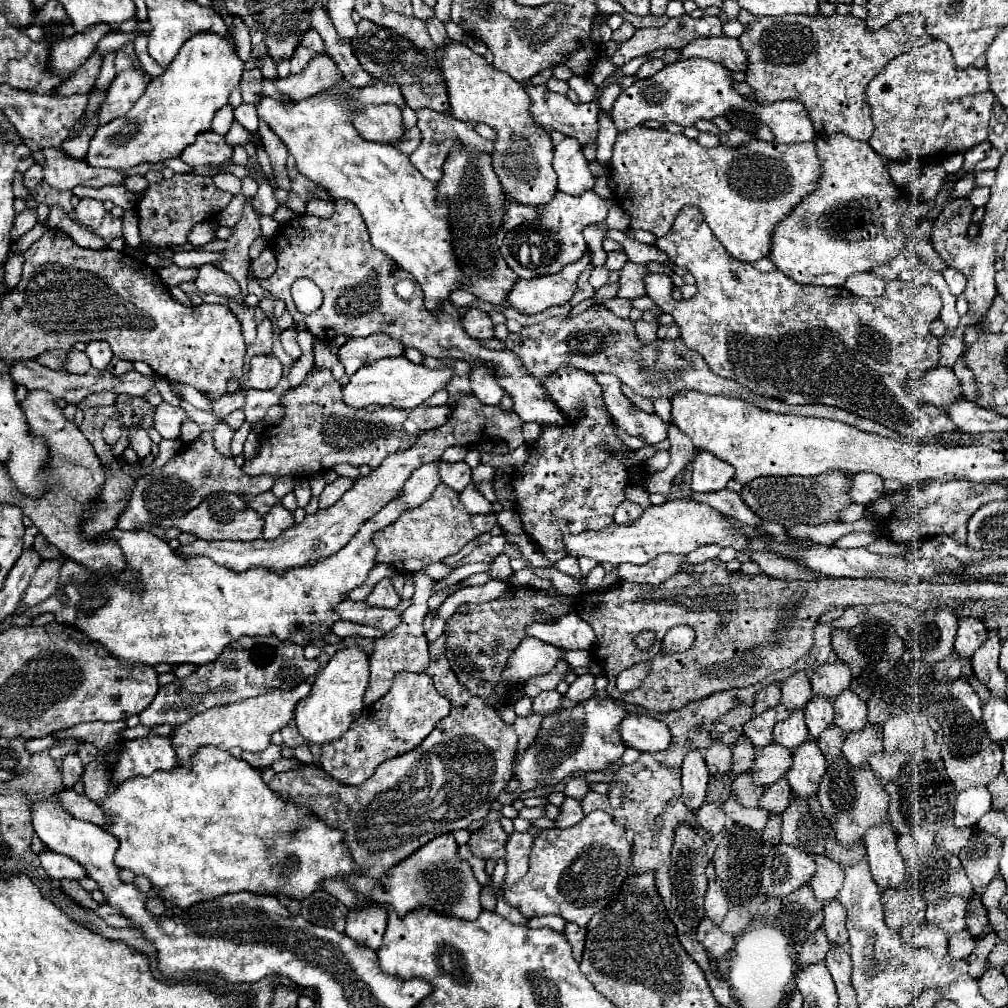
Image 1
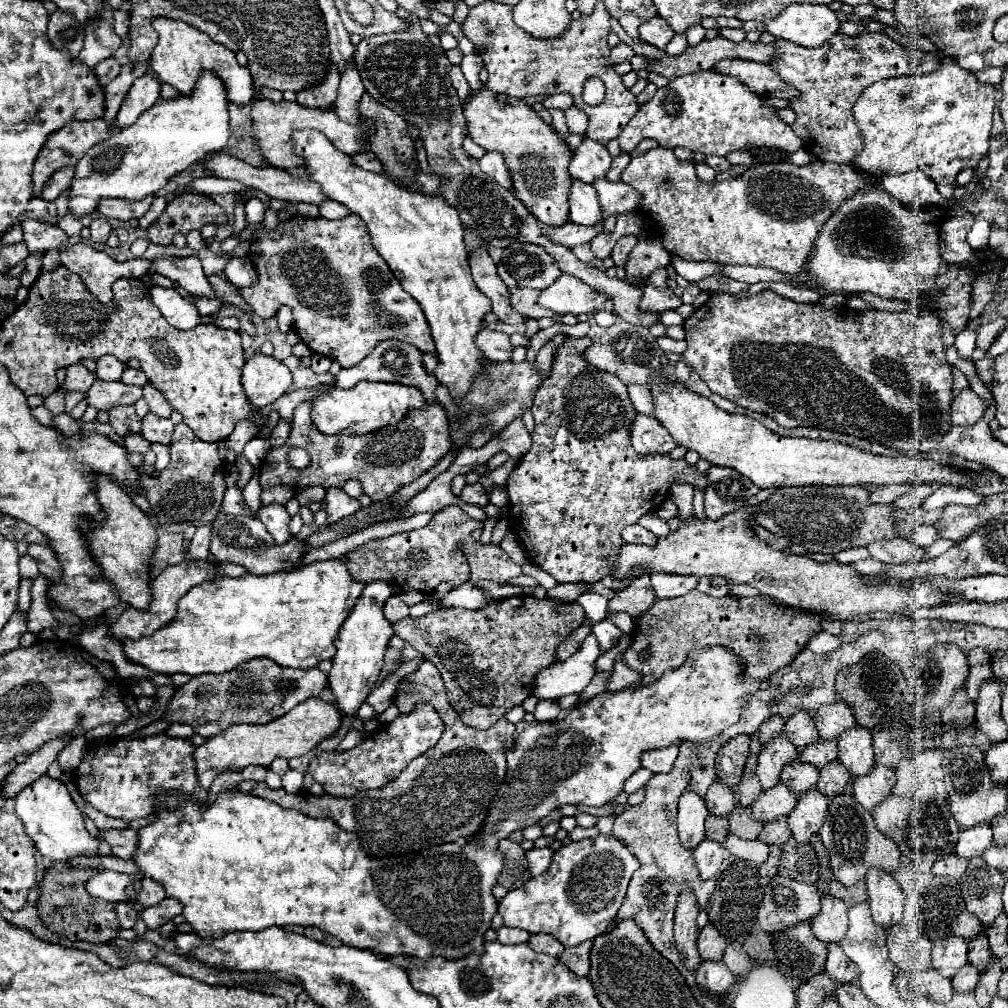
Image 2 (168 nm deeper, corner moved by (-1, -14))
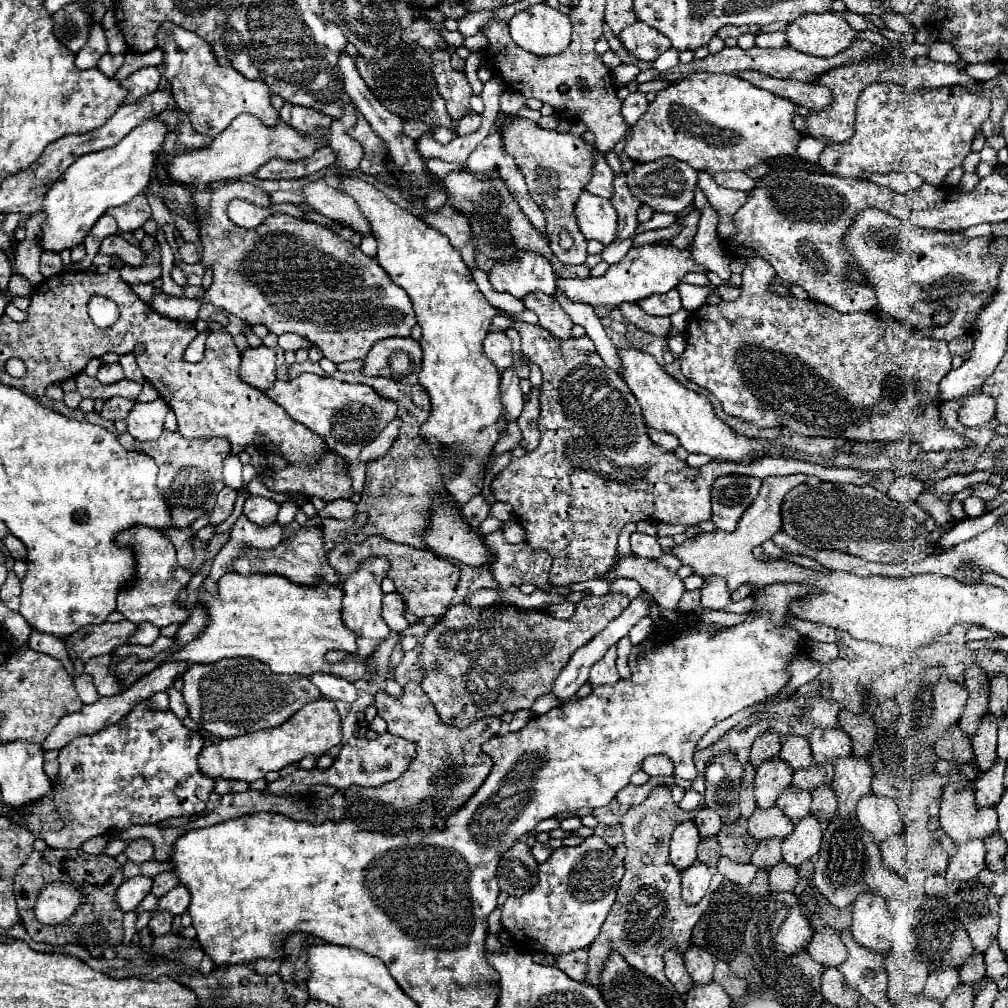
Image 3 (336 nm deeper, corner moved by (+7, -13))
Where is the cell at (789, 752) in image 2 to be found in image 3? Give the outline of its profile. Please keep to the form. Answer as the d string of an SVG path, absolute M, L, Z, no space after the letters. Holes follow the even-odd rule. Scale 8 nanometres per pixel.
M769 759L765 761L755 775L755 801L759 809L773 807L779 793L791 785L793 771L783 763L783 759Z

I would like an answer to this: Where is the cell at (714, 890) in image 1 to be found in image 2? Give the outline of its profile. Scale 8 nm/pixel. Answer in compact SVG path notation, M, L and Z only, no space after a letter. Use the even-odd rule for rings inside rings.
M707 924L699 932L699 954L703 960L721 960L723 950L725 950L725 938L719 934L715 924Z

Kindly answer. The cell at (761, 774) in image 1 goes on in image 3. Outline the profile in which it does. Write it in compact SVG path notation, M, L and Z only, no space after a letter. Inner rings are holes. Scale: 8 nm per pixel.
M777 807L757 809L755 815L747 821L747 831L757 841L763 841L763 839L783 841L787 839L787 835L791 835L793 823Z

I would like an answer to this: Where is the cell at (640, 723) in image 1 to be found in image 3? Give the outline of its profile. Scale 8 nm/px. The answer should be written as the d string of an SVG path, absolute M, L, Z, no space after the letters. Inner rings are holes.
M657 755L657 757L647 757L643 761L643 771L651 777L671 777L673 775L673 763L667 759L667 755Z

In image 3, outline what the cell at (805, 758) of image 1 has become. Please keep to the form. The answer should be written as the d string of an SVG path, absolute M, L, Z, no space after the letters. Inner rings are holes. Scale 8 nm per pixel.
M807 815L783 841L783 861L791 867L799 867L801 863L811 861L821 849L821 839L823 831L819 821L813 815Z

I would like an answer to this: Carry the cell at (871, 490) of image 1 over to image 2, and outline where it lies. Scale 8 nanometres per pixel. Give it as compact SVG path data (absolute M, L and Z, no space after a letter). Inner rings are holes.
M899 484L899 486L879 486L879 488L875 488L875 490L871 492L869 500L871 500L871 504L891 504L897 496L909 492L911 488L913 488L913 486L909 486L909 484Z

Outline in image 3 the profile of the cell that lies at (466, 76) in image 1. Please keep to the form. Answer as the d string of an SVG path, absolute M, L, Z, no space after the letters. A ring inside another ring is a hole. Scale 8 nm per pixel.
M503 117L501 135L503 135L505 151L517 161L521 173L525 175L531 197L535 199L535 203L539 203L539 207L545 213L551 251L559 257L561 263L583 265L587 259L585 257L587 239L579 231L579 225L575 219L575 203L579 195L585 191L587 179L591 179L591 155L595 153L595 145L589 145L583 141L583 137L575 137L571 133L541 129L533 121L521 119L521 117ZM561 229L567 229L575 239L575 245L569 251L561 249L559 245Z

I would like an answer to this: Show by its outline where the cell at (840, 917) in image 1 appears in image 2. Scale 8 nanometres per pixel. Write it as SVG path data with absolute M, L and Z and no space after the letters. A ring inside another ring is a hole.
M827 944L827 962L825 962L825 970L827 974L839 982L853 982L859 976L859 968L845 956L845 952L841 950L839 944Z

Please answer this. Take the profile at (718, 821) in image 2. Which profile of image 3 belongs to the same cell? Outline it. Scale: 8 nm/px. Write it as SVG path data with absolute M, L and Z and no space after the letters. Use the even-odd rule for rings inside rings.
M711 837L711 839L701 839L699 847L697 847L697 861L713 867L717 865L721 859L721 853L719 853L719 845L717 845L717 839Z

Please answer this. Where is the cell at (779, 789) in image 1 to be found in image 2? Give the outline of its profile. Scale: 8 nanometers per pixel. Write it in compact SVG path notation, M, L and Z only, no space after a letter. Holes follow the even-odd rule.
M783 816L783 820L771 820L771 824L765 824L759 834L759 840L767 844L783 846L789 840L789 836L791 836L791 830L787 824L787 816Z

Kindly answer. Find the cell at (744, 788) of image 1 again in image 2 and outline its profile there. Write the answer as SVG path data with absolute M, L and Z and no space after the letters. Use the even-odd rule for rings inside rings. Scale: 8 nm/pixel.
M735 806L733 812L729 814L729 830L741 838L753 840L759 836L763 824L759 824L759 820L755 820L755 816L751 816L751 808L743 808L743 806Z

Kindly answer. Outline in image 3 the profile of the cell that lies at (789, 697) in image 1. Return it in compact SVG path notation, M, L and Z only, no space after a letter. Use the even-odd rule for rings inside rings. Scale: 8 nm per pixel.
M787 737L787 739L783 741L783 747L781 747L779 757L781 757L793 771L807 769L807 767L813 765L813 755L811 755L809 741L803 739L803 737Z

